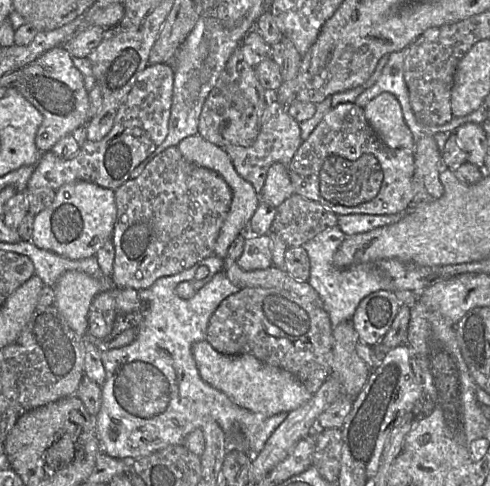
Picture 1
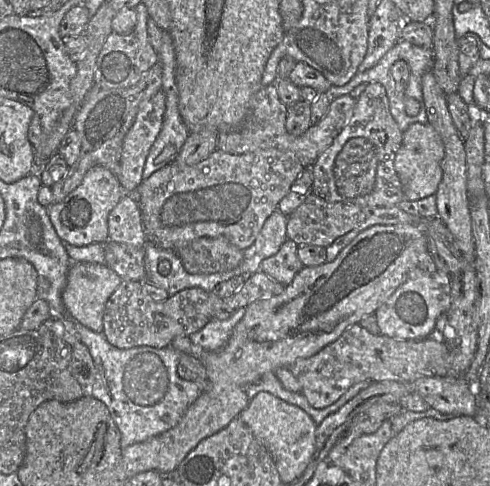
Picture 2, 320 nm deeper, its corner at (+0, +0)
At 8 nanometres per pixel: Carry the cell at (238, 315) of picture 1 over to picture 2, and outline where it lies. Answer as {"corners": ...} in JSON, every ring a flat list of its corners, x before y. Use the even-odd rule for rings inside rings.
{"corners":[[355,324,318,353,297,360,288,369,301,384,301,392,308,403,316,409,323,409,336,402,349,387,358,382,413,382,425,376,448,375,449,348,444,339,439,337,422,340,394,339,373,335,359,324]]}

